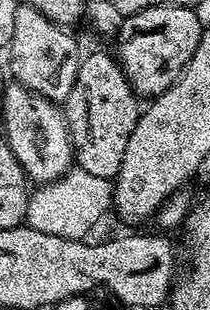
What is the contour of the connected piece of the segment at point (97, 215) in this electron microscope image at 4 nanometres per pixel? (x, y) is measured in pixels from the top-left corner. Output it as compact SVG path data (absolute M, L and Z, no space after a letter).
M78 167L69 169L66 175L38 186L36 190L28 196L25 223L45 235L61 238L84 240L114 202L114 184L110 178L91 175Z

